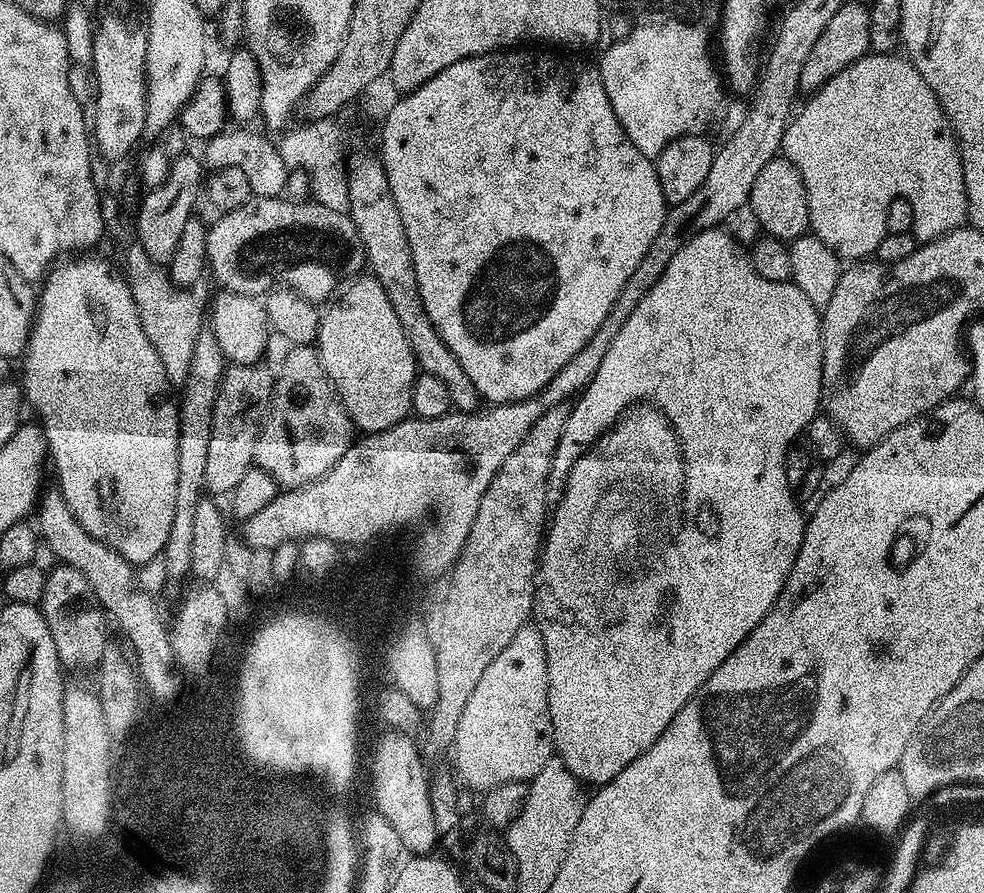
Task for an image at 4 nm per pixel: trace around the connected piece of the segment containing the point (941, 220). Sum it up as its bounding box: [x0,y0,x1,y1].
[782,54,968,262]

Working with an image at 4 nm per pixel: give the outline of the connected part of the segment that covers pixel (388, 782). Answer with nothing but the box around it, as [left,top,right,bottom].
[372,731,438,854]

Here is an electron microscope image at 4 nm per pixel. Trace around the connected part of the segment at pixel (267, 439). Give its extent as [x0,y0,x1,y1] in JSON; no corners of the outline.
[255,345,354,490]

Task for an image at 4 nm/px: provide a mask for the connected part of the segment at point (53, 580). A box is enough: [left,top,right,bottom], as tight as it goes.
[38,563,109,669]

